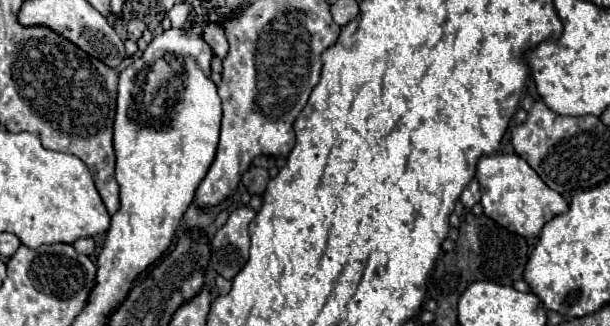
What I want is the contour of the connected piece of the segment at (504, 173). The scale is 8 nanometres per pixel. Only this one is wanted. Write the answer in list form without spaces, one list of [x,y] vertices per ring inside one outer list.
[[[483,155],[477,163],[481,205],[487,217],[523,237],[537,237],[547,221],[567,213],[567,201],[549,189],[519,155]]]

